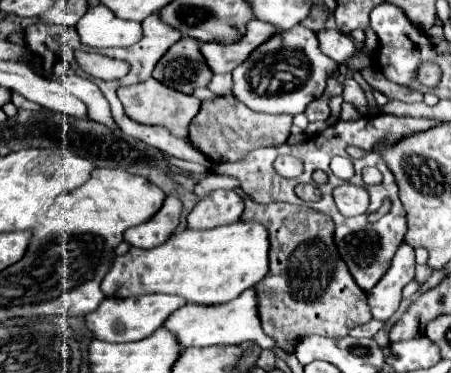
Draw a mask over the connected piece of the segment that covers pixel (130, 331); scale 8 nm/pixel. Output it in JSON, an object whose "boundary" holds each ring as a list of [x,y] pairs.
{"boundary":[[[139,295],[133,299],[115,299],[115,297],[105,297],[101,305],[87,315],[87,327],[89,331],[101,339],[101,341],[111,341],[111,343],[123,343],[123,341],[139,341],[149,337],[155,329],[159,329],[167,317],[183,307],[187,301],[177,295]]]}

